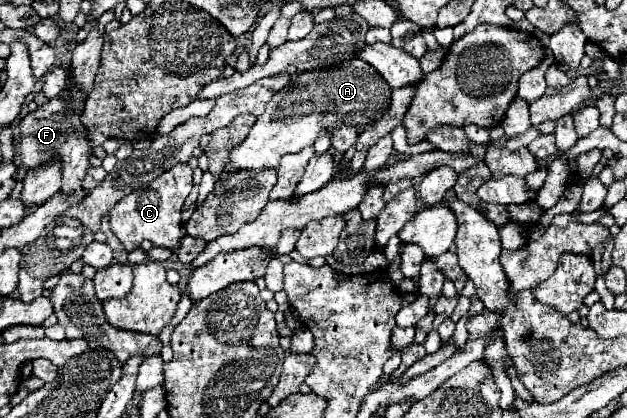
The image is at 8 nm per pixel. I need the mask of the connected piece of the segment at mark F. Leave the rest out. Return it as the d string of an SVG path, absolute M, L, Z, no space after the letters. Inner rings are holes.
M55 97L45 105L41 105L37 111L29 113L25 119L21 119L19 131L21 131L21 139L19 139L21 169L29 171L39 167L41 163L47 163L51 157L61 157L63 161L61 193L71 195L81 189L81 181L89 169L89 157L93 155L93 147L87 139L87 131L81 123L81 115L77 115L75 111L69 111L65 107L65 101Z

